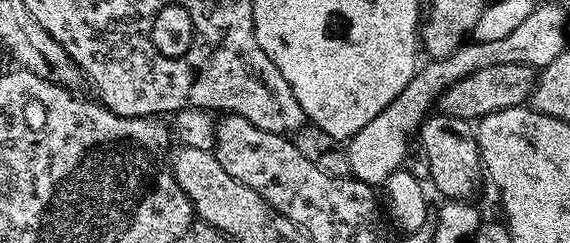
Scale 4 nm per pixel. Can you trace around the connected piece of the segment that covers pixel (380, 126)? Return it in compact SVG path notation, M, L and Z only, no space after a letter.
M512 30L511 34L495 41L467 41L448 58L430 60L419 67L413 78L409 80L408 86L376 118L368 122L364 129L358 131L347 141L346 149L349 154L351 175L371 186L380 186L385 183L391 173L399 171L408 143L421 129L423 121L437 103L442 92L448 86L454 85L460 78L467 77L476 70L487 69L488 66L529 64L531 60L540 60L538 56L540 52L532 52L532 48L528 46L530 40L524 42L524 36L522 36L522 40L514 42L516 34L518 32Z

